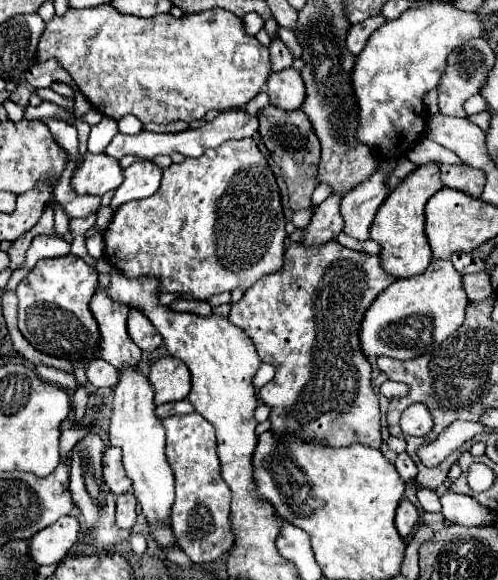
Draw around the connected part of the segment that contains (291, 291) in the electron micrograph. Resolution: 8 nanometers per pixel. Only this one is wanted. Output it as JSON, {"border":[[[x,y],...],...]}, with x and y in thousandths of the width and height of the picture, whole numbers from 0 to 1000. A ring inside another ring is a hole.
{"border":[[[659,416],[643,426],[586,419],[574,429],[566,464],[526,478],[486,509],[478,522],[462,526],[462,557],[506,584],[530,626],[546,626],[554,633],[550,657],[522,671],[526,695],[546,705],[546,747],[578,747],[610,760],[647,760],[667,771],[695,771],[707,764],[763,771],[767,750],[759,684],[743,664],[747,636],[723,605],[719,571],[731,536],[747,526],[759,505],[791,484],[795,478],[767,464],[759,440],[743,443],[735,436],[707,433],[675,416]]]}

